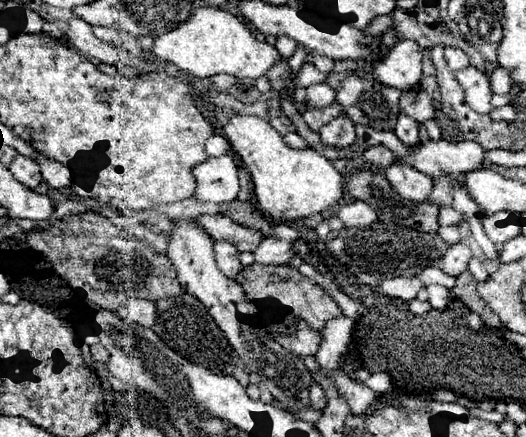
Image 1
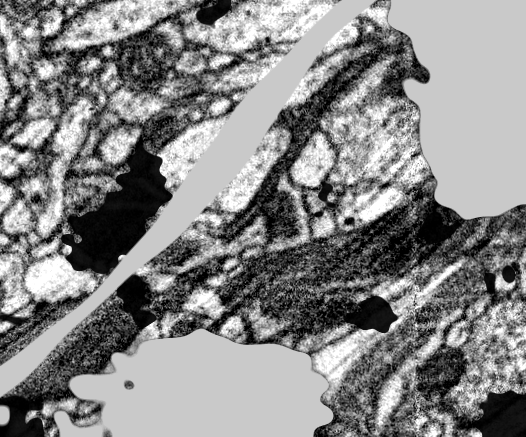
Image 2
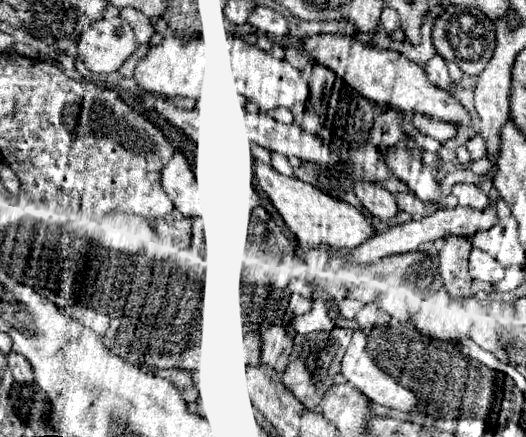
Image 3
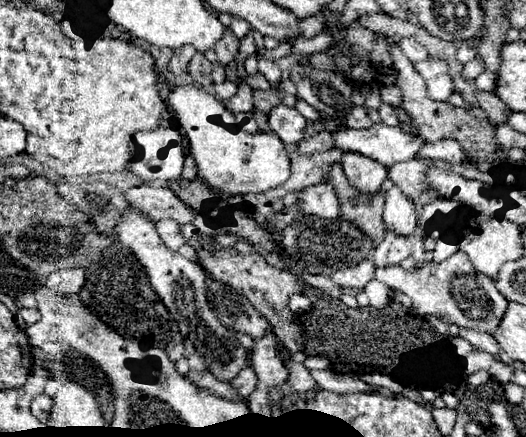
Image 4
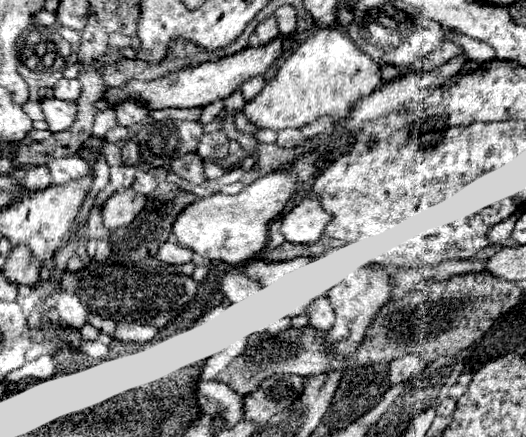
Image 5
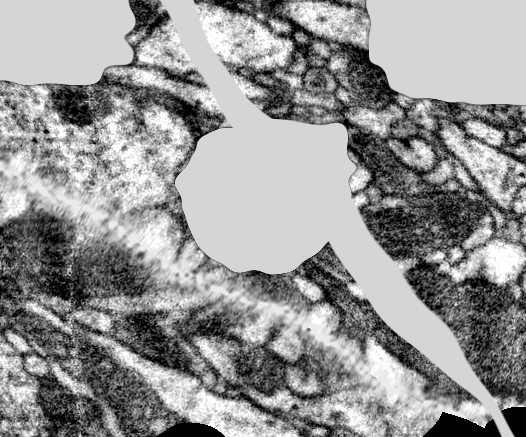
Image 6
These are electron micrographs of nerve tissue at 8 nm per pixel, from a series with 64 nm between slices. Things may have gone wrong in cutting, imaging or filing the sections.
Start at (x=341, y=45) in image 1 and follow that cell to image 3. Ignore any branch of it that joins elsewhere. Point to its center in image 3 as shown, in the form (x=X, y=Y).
(x=383, y=77)

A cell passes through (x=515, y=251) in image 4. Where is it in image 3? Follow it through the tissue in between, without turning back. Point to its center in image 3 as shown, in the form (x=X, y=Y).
(x=501, y=241)

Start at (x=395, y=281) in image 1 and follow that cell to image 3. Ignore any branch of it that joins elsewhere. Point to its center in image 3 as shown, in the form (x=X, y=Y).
(x=349, y=308)

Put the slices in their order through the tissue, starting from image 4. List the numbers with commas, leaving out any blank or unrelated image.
4, 1, 5, 6, 2, 3

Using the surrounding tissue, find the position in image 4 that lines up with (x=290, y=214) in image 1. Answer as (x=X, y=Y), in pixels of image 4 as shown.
(x=238, y=192)

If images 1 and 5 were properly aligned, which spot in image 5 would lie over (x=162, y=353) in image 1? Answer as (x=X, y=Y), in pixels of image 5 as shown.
(x=387, y=411)

